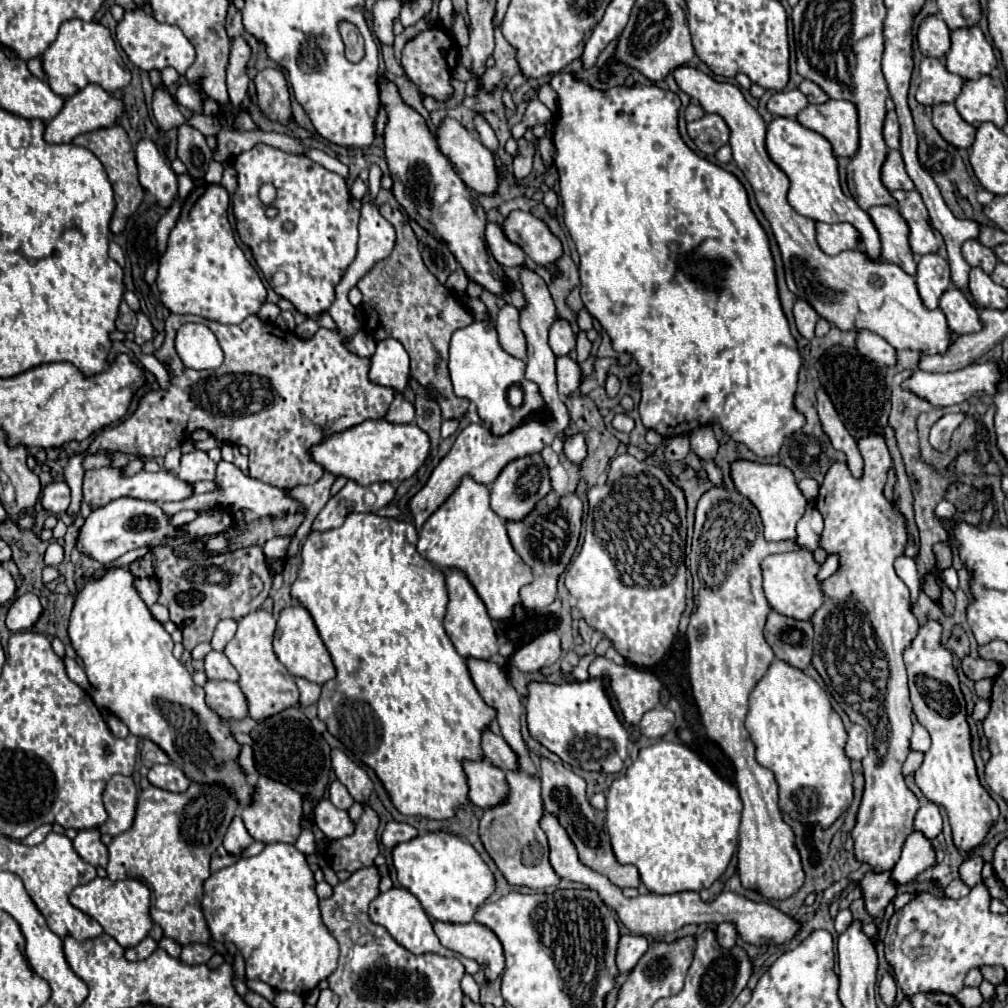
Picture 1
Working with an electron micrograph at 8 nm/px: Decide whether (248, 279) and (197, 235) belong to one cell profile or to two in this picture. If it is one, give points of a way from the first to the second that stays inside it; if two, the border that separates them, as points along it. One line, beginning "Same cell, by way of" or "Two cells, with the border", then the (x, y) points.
Same cell, by way of (223, 258)

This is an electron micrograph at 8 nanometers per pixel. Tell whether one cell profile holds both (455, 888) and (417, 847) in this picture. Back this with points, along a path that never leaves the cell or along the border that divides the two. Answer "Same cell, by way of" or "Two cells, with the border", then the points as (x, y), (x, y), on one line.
Same cell, by way of (451, 885)

